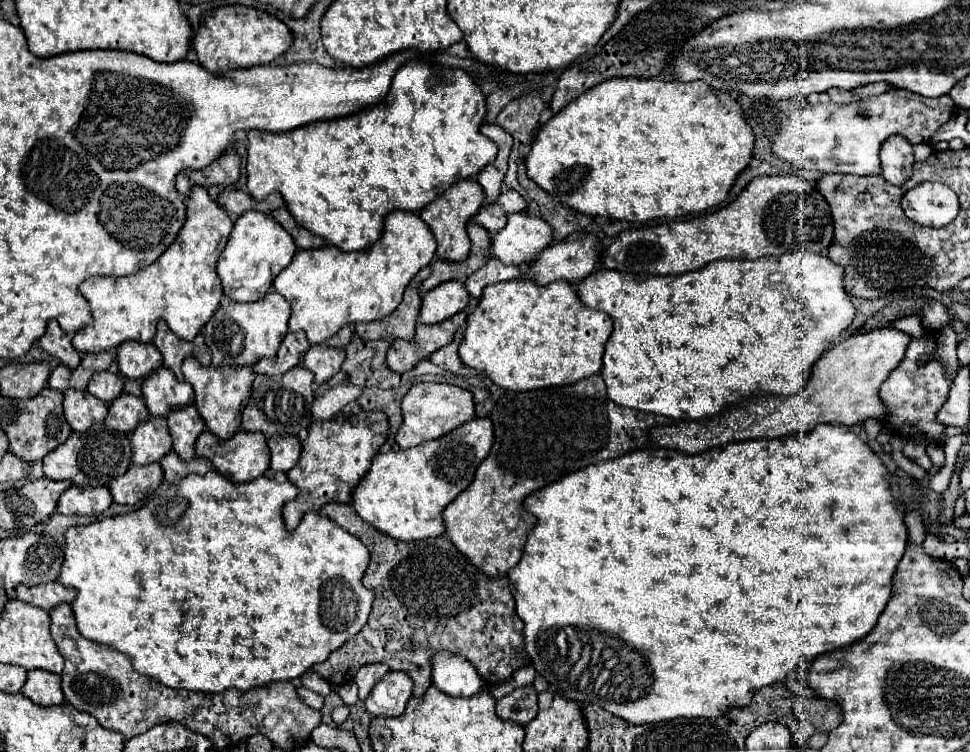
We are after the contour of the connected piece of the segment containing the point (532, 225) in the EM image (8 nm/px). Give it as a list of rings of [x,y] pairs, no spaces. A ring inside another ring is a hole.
[[[517,212],[507,216],[507,226],[493,236],[493,256],[503,264],[531,264],[553,242],[553,228],[537,216]]]

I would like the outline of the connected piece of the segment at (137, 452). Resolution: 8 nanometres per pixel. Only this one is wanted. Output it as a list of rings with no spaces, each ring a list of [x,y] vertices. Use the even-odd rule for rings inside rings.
[[[151,418],[149,422],[139,424],[131,434],[131,450],[133,464],[145,466],[159,462],[171,450],[171,436],[165,418]]]

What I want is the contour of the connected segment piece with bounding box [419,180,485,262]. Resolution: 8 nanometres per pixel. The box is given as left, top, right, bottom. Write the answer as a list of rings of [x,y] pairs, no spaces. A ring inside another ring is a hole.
[[[459,180],[457,184],[453,184],[449,190],[445,190],[439,198],[435,198],[431,204],[427,204],[419,216],[423,222],[427,222],[427,226],[431,228],[431,232],[435,234],[437,240],[437,256],[441,260],[451,260],[451,262],[461,262],[469,256],[469,248],[471,248],[471,240],[467,236],[467,220],[479,212],[481,204],[483,204],[485,196],[481,186],[475,180]]]

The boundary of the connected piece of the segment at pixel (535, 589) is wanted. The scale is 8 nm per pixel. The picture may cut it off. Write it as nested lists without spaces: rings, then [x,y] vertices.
[[[819,424],[813,432],[801,434],[801,436],[785,436],[785,438],[777,438],[777,440],[735,442],[735,444],[727,444],[723,448],[713,448],[713,450],[705,450],[701,454],[691,454],[691,456],[681,454],[677,450],[669,450],[669,448],[653,448],[651,452],[649,450],[635,450],[635,452],[623,454],[615,460],[591,464],[583,470],[567,474],[565,478],[559,478],[557,482],[533,492],[525,500],[525,508],[531,514],[535,514],[537,526],[529,532],[529,538],[527,538],[527,544],[525,544],[525,550],[523,550],[519,564],[513,566],[513,570],[509,570],[509,574],[507,574],[511,594],[515,598],[515,610],[521,616],[521,620],[525,622],[525,648],[533,660],[535,670],[549,682],[549,692],[565,694],[567,698],[573,698],[579,704],[599,704],[601,708],[609,710],[611,714],[615,714],[615,716],[619,716],[631,724],[651,724],[651,722],[673,720],[673,718],[681,718],[681,716],[683,718],[719,718],[729,708],[747,706],[751,702],[753,694],[757,690],[761,690],[763,686],[769,686],[771,682],[781,682],[789,672],[805,670],[817,656],[821,656],[825,652],[833,652],[833,650],[843,648],[843,646],[849,646],[849,644],[861,640],[865,634],[869,634],[875,628],[879,614],[883,612],[883,608],[887,606],[887,602],[891,598],[893,574],[897,570],[899,560],[905,554],[905,548],[907,548],[907,526],[903,522],[905,512],[899,510],[893,502],[893,494],[891,494],[891,486],[889,486],[890,481],[892,481],[892,476],[889,474],[889,470],[885,468],[881,458],[869,448],[869,444],[865,444],[861,438],[857,438],[849,428],[837,426],[837,424]]]

